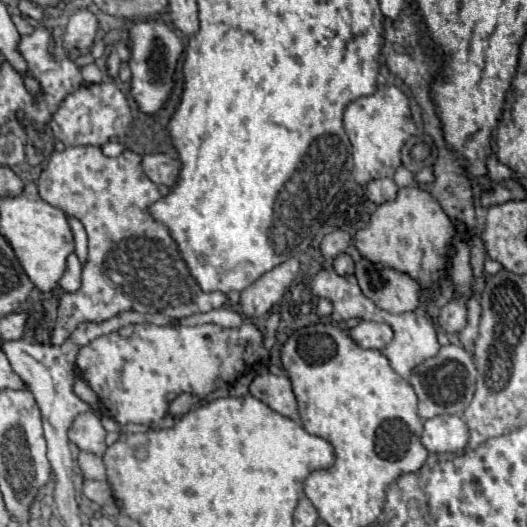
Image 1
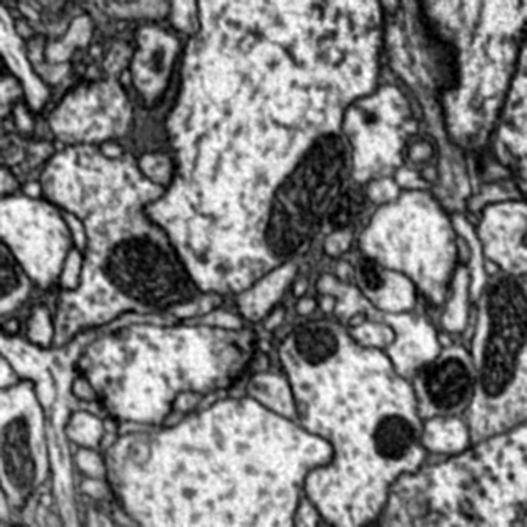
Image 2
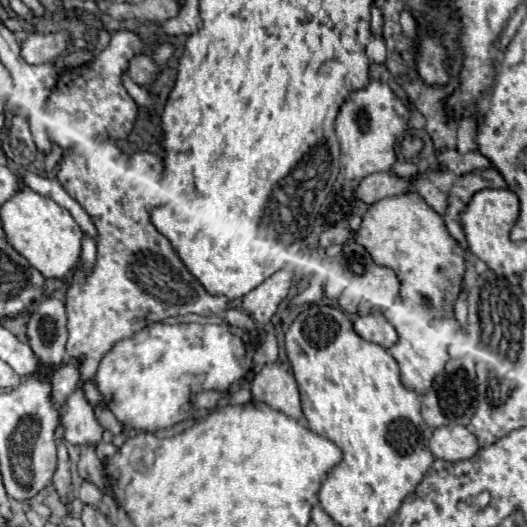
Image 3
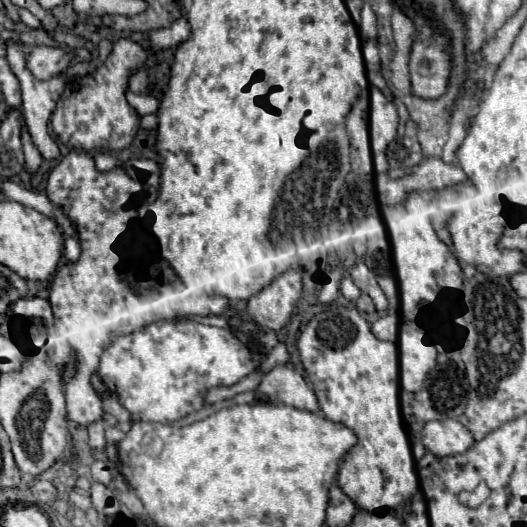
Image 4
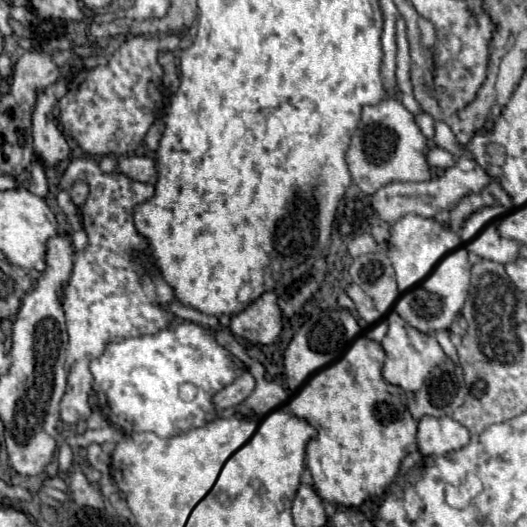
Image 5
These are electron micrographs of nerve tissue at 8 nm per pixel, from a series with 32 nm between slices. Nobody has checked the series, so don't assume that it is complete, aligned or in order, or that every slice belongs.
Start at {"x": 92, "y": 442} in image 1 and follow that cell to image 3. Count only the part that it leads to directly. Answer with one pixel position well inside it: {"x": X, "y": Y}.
{"x": 82, "y": 430}

